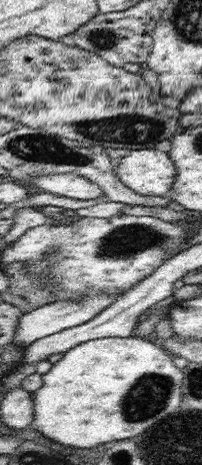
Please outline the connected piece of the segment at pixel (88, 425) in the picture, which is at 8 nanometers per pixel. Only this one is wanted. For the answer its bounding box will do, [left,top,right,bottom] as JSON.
[33,335,183,449]

